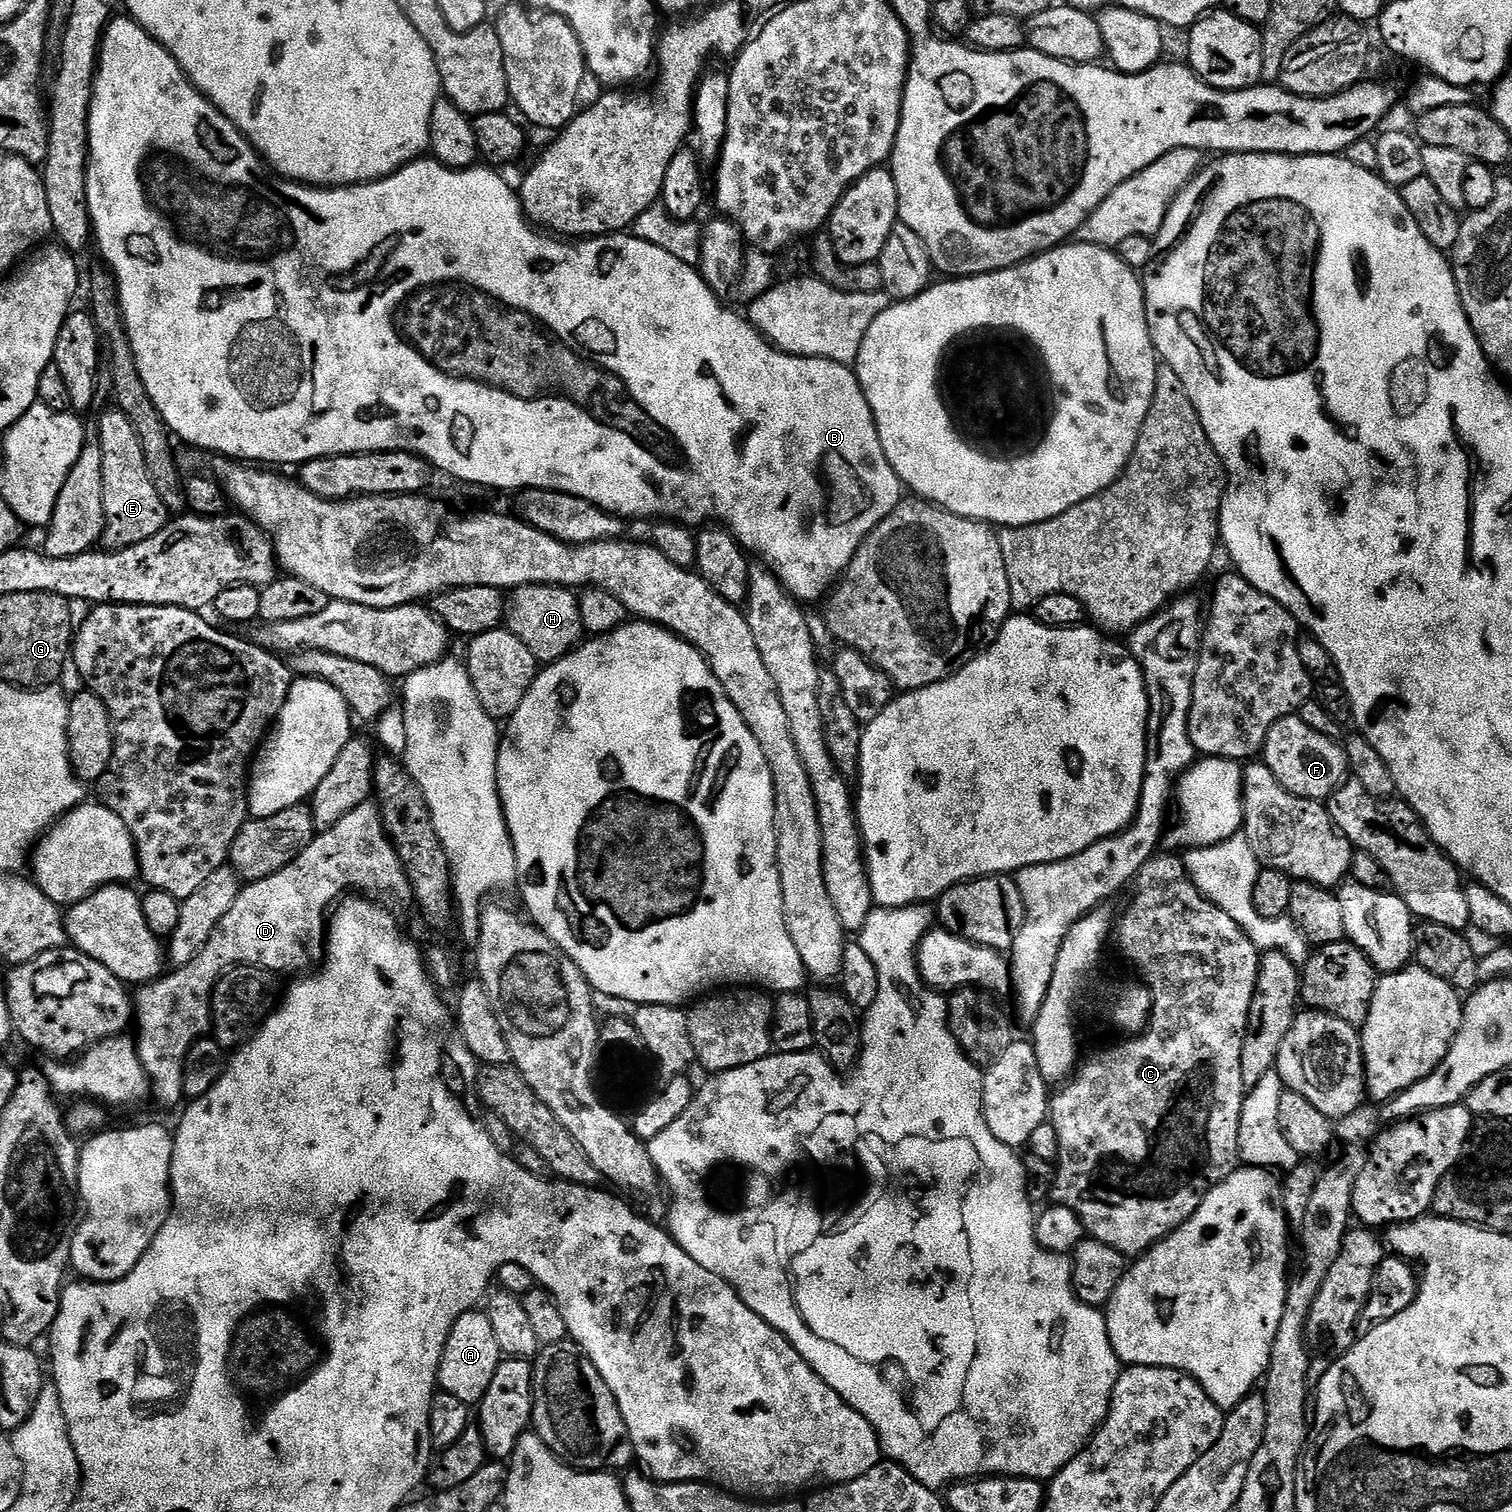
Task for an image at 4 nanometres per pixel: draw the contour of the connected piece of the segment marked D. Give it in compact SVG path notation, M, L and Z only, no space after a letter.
M369 802L358 806L354 810L350 810L350 814L346 814L346 818L342 818L342 822L338 822L338 826L334 826L330 830L321 832L312 840L312 844L302 850L302 854L298 854L298 858L294 858L294 862L290 862L290 866L283 868L278 874L270 874L270 878L262 878L245 883L241 887L238 898L234 902L234 906L230 906L230 910L226 913L226 918L222 918L222 922L218 922L218 926L214 930L214 934L210 934L208 945L198 954L198 958L194 958L194 962L190 962L186 966L176 968L167 974L162 974L156 980L151 980L149 984L143 985L135 993L134 996L134 1022L139 1028L140 1036L135 1037L136 1049L140 1051L140 1061L148 1074L148 1079L152 1081L151 1095L156 1096L156 1100L166 1107L172 1108L179 1100L185 1099L184 1094L184 1063L186 1062L186 1054L192 1048L193 1042L197 1038L204 1038L209 1035L212 1023L212 995L216 989L216 983L225 976L232 968L237 968L240 964L253 964L259 968L266 968L273 974L281 974L280 972L300 972L296 974L304 974L309 970L315 969L317 965L323 961L326 955L326 929L330 923L330 913L333 911L334 905L345 895L347 888L357 888L360 894L376 894L372 892L389 892L392 896L411 897L412 885L409 883L408 875L404 872L404 866L400 861L396 848L392 844L391 837L388 836L387 829L384 828L384 817L381 815L379 803Z

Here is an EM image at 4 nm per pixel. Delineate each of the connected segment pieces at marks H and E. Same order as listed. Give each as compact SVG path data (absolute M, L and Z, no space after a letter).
M526 584L515 589L506 604L506 627L530 646L536 661L544 666L561 660L586 636L579 595L571 588L557 588L555 584Z
M113 411L101 418L100 433L98 433L104 451L102 476L108 515L102 544L108 550L129 548L138 542L146 542L146 538L154 538L158 530L165 528L170 519L170 511L158 496L150 470L147 469L142 442L139 441L134 422L124 411Z

